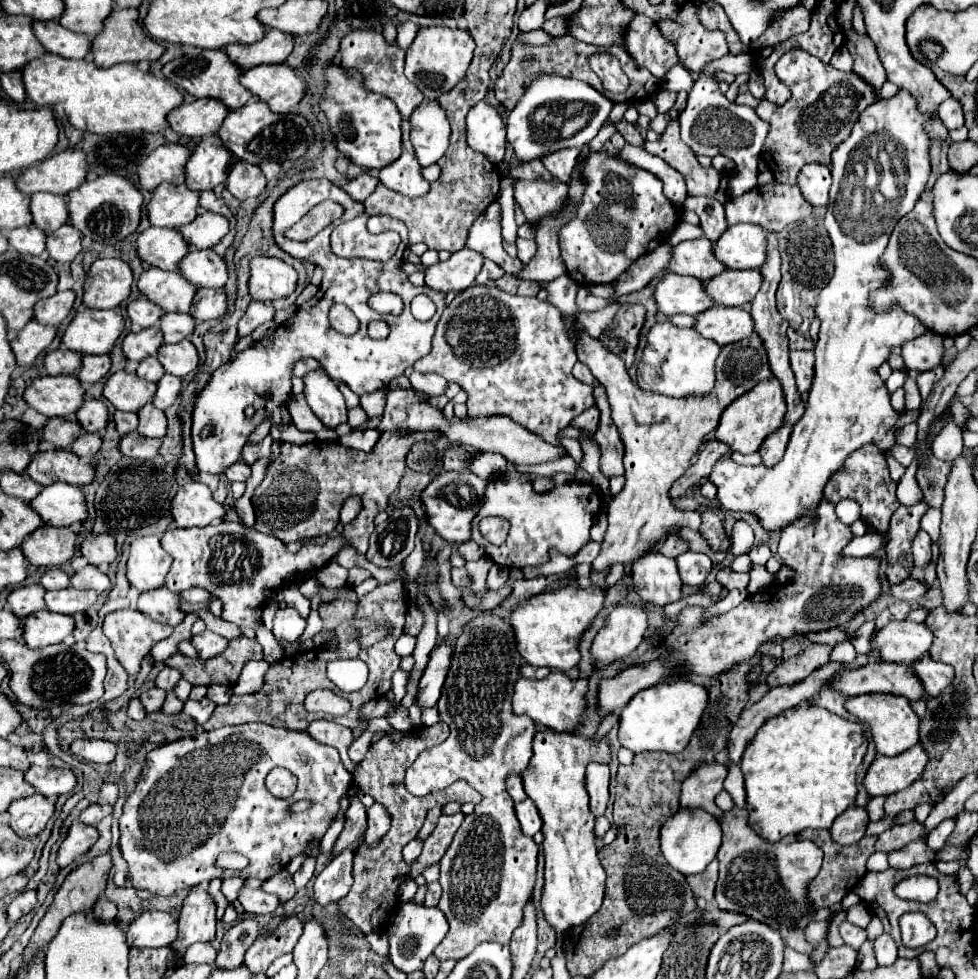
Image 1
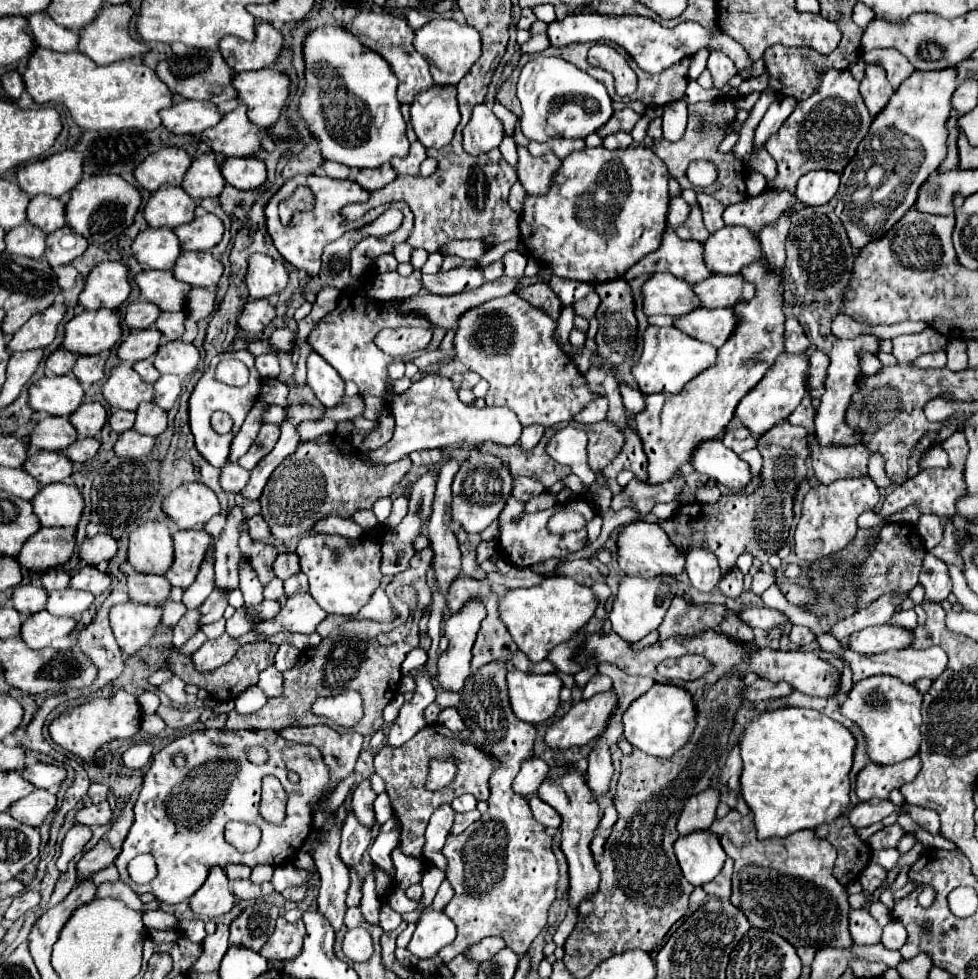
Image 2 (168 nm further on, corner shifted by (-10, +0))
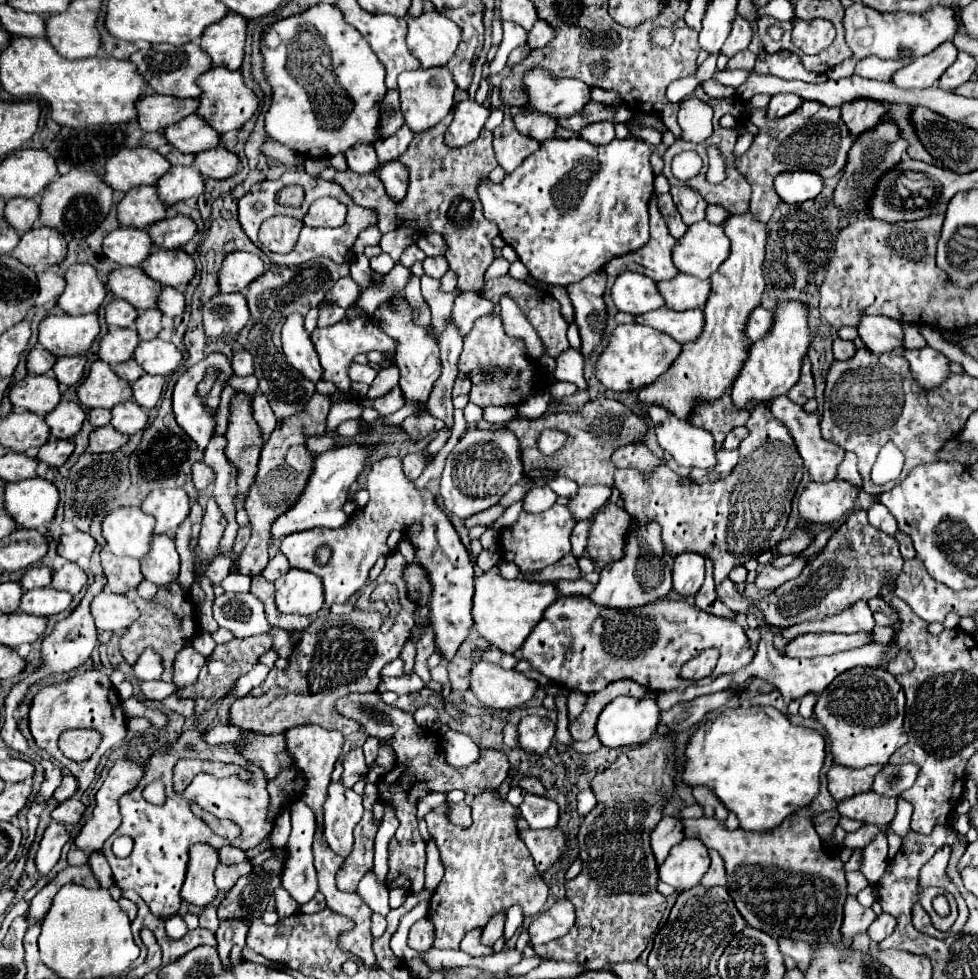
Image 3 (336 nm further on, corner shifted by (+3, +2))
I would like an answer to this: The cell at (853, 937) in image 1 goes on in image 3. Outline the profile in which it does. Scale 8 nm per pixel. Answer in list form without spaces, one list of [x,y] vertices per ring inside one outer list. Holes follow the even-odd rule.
[[[847,897],[845,901],[845,915],[843,915],[843,925],[841,925],[841,933],[845,937],[845,941],[851,941],[857,933],[865,933],[869,929],[869,925],[875,921],[875,913],[873,909],[863,907],[857,897]]]

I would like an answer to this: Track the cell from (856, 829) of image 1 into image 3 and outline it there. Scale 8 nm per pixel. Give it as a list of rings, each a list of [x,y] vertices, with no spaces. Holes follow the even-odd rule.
[[[867,791],[867,793],[841,801],[837,805],[837,811],[849,819],[861,819],[865,823],[887,827],[897,813],[897,799],[881,797],[873,791]]]

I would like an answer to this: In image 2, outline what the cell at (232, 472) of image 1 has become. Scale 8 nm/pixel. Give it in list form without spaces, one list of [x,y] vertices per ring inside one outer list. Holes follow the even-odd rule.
[[[226,463],[220,469],[220,487],[224,491],[238,493],[238,491],[242,491],[242,487],[246,485],[248,479],[250,479],[250,473],[246,469],[242,469],[238,463]]]

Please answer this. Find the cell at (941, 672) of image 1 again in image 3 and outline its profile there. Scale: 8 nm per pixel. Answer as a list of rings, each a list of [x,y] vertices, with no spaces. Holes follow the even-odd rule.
[[[761,631],[761,641],[759,641],[759,649],[753,661],[747,667],[731,674],[718,676],[712,683],[708,685],[689,685],[689,687],[679,687],[675,691],[669,693],[659,693],[657,703],[663,711],[671,709],[677,703],[689,701],[702,695],[712,694],[718,691],[725,690],[730,684],[742,685],[751,677],[761,678],[772,685],[775,685],[785,701],[791,699],[799,699],[803,697],[807,691],[813,693],[821,693],[837,675],[845,673],[847,669],[859,667],[859,665],[867,665],[867,667],[885,667],[885,655],[889,649],[885,649],[885,645],[879,643],[871,643],[871,645],[863,645],[859,649],[849,649],[849,651],[841,651],[841,653],[833,653],[833,655],[825,655],[825,657],[813,657],[813,659],[793,659],[793,657],[781,657],[781,653],[777,649],[773,649],[771,645],[771,633],[769,631]]]

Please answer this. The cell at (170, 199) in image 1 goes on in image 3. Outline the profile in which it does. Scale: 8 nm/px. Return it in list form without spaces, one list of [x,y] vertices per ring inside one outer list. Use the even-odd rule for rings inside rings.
[[[141,185],[127,191],[117,203],[117,217],[123,227],[147,229],[149,225],[167,217],[167,205],[161,203],[155,187]]]

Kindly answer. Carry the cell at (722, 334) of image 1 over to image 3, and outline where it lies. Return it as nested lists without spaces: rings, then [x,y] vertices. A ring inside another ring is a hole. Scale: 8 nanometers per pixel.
[[[659,307],[651,313],[639,315],[637,323],[649,325],[649,327],[663,331],[663,333],[669,333],[679,343],[689,343],[701,335],[701,329],[705,325],[705,317],[703,317],[701,309],[673,311],[673,309]]]

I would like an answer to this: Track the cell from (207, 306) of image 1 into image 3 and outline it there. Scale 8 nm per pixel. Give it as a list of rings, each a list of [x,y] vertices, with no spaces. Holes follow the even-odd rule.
[[[165,287],[159,295],[157,307],[163,311],[163,315],[167,317],[179,317],[185,311],[185,295],[177,289],[169,289]]]

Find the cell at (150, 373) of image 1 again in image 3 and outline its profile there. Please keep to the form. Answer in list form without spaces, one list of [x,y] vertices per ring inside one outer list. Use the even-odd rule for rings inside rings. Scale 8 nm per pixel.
[[[129,359],[129,361],[125,361],[125,363],[115,365],[115,367],[113,367],[113,371],[115,371],[119,377],[127,379],[129,383],[133,383],[133,381],[137,381],[141,375],[145,375],[145,371],[143,371],[143,369],[137,365],[137,361],[133,361],[133,359]]]

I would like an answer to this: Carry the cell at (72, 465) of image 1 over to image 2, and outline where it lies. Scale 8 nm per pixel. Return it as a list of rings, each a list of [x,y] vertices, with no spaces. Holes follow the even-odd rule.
[[[40,451],[32,457],[28,457],[24,461],[22,469],[42,485],[48,485],[54,481],[64,481],[72,475],[72,463],[60,451]]]

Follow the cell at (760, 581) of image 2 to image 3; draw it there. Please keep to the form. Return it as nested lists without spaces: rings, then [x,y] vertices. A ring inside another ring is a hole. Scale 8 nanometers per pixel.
[[[797,557],[789,567],[785,569],[775,569],[771,565],[765,565],[757,577],[755,577],[755,585],[757,589],[777,589],[779,585],[783,585],[785,581],[797,577],[801,573],[801,569],[805,567],[805,557]]]

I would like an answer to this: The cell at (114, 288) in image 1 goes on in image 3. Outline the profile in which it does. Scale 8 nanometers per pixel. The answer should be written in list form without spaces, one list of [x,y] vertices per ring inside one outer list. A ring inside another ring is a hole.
[[[71,265],[65,273],[67,287],[59,297],[59,309],[79,315],[79,313],[93,313],[99,309],[107,295],[105,283],[99,279],[97,269],[93,265]]]

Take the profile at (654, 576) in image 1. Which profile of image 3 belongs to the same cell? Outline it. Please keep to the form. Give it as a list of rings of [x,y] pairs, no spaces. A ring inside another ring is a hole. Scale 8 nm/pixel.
[[[613,486],[611,499],[593,517],[587,549],[599,569],[625,555],[625,533],[629,533],[629,513],[615,505],[617,497],[619,491]]]

